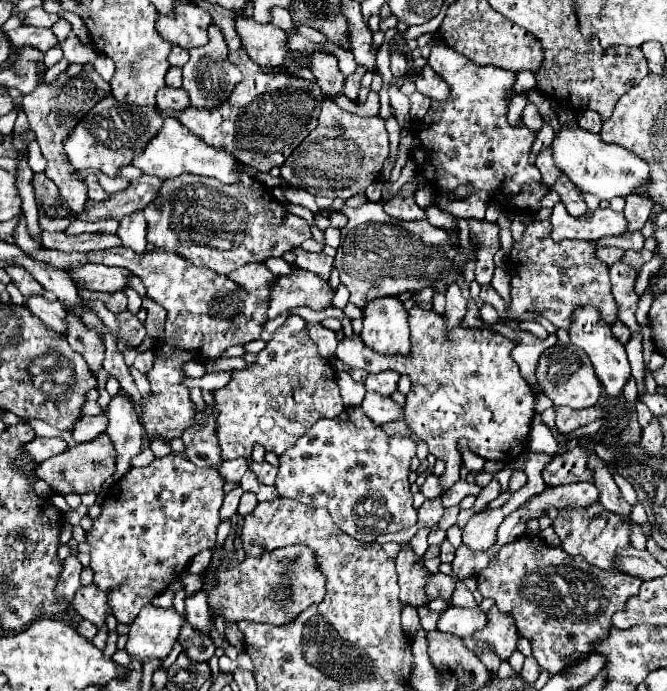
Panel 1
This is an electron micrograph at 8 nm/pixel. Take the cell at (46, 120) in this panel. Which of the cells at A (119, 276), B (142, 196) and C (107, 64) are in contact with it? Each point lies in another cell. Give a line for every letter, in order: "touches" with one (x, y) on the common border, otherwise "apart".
A: apart
B: touches (84, 209)
C: touches (100, 76)

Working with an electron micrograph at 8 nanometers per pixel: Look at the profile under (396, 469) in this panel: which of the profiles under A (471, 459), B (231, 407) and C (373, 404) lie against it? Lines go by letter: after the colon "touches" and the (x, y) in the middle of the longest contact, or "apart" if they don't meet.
A: apart
B: touches (310, 427)
C: touches (369, 416)

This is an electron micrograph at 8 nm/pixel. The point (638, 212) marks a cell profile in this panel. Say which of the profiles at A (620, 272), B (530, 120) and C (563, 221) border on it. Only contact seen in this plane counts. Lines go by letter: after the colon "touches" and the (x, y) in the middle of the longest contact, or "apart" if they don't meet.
A: apart
B: apart
C: touches (626, 220)

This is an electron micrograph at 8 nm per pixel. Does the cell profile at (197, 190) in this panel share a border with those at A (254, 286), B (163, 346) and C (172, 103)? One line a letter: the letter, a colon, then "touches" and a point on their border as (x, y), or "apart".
A: touches (246, 263)
B: touches (191, 262)
C: apart

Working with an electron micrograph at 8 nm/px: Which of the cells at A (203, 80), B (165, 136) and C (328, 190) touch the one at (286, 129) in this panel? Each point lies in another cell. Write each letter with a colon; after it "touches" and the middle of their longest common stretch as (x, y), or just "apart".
A: touches (232, 90)
B: touches (202, 138)
C: touches (307, 135)

